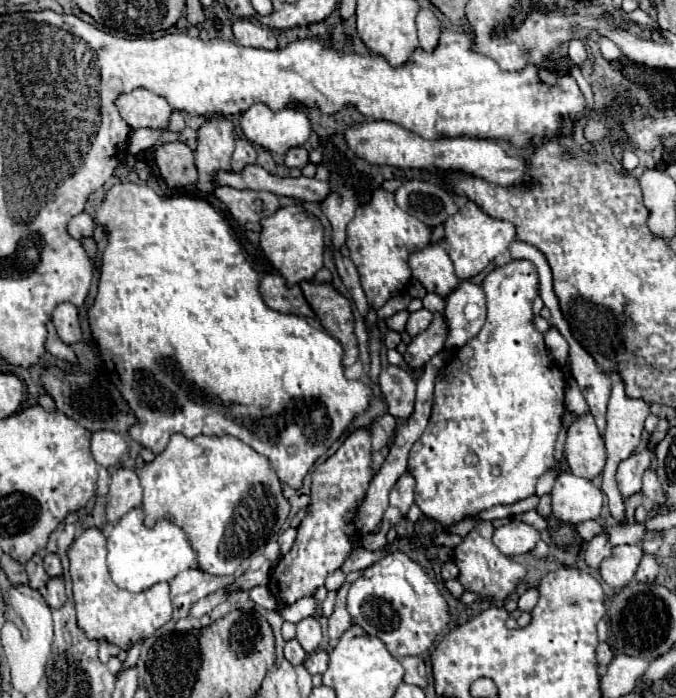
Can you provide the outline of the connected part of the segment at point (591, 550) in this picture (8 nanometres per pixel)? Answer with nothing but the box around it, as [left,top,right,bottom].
[585,531,611,569]

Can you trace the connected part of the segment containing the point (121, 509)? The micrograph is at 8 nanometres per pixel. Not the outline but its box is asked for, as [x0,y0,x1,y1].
[107,467,143,523]

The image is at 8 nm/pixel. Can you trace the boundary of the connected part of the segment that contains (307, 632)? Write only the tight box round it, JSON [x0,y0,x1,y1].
[297,617,321,653]

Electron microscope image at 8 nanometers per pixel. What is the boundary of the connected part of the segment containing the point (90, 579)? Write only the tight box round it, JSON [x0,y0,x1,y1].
[67,527,171,649]

